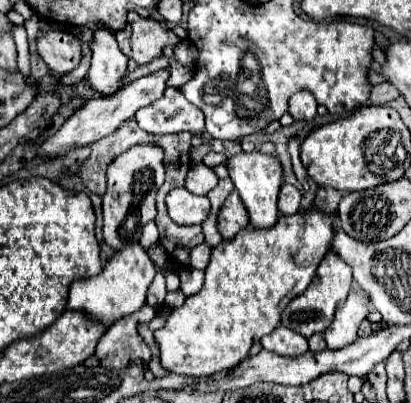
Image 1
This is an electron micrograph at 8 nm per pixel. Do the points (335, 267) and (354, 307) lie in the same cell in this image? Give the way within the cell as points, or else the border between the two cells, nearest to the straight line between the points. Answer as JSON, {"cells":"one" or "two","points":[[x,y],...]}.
{"cells":"two","points":[[324,333],[331,325],[331,322],[333,322],[336,311],[346,302],[350,289],[352,289],[354,284]]}

